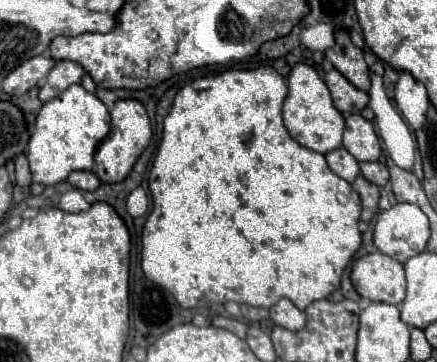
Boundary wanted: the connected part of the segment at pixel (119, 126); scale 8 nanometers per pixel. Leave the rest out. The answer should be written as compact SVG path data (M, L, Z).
M127 98L127 100L117 100L113 110L111 110L111 132L109 136L101 142L99 150L95 152L95 174L99 176L101 182L121 182L137 162L139 154L147 148L151 140L151 122L147 116L145 106L139 100Z

